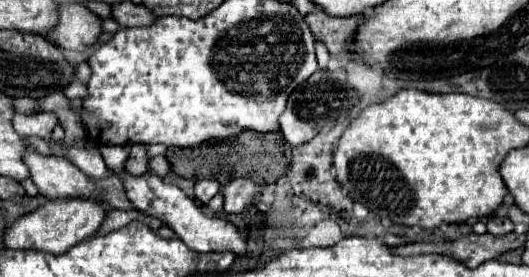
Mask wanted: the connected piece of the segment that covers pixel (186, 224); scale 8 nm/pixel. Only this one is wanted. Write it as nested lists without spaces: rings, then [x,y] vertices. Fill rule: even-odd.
[[[103,145],[101,147],[101,155],[107,163],[107,167],[111,171],[115,171],[123,181],[125,181],[125,191],[127,191],[127,197],[129,201],[143,213],[151,215],[151,217],[157,217],[161,219],[163,223],[167,223],[175,235],[189,247],[189,249],[195,249],[199,253],[207,253],[207,251],[235,251],[237,255],[243,255],[247,249],[245,249],[245,243],[237,231],[237,227],[225,219],[219,219],[215,215],[207,215],[205,211],[201,211],[201,207],[191,201],[177,185],[171,185],[171,183],[165,183],[163,179],[151,175],[151,173],[145,173],[141,177],[133,177],[129,173],[123,173],[123,163],[129,155],[129,147],[119,147],[119,145]]]

